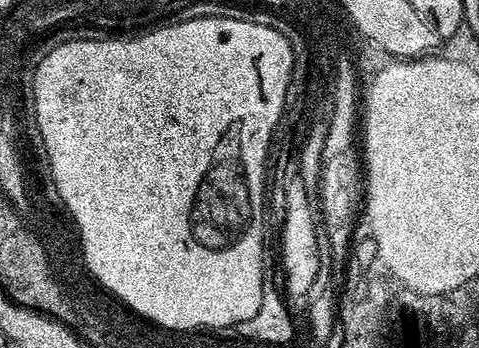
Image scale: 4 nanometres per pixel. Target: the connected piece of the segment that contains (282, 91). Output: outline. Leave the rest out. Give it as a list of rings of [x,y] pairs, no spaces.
[[[204,17],[194,18],[193,21],[180,22],[176,26],[159,26],[142,34],[132,34],[129,40],[118,40],[122,38],[101,38],[98,40],[74,40],[67,41],[50,50],[37,66],[33,75],[33,98],[36,107],[36,119],[34,128],[40,131],[40,140],[44,143],[44,152],[48,155],[48,168],[51,180],[56,183],[58,194],[63,200],[68,200],[70,214],[76,215],[78,230],[84,232],[84,245],[86,246],[86,262],[88,271],[96,278],[97,284],[116,288],[119,296],[124,296],[126,302],[131,302],[134,310],[148,312],[150,318],[171,322],[178,330],[213,330],[228,328],[232,324],[246,322],[246,318],[254,318],[259,303],[262,302],[262,286],[266,279],[264,273],[264,232],[266,233],[266,169],[268,166],[268,153],[273,147],[272,135],[276,127],[282,124],[283,103],[286,101],[287,86],[291,82],[292,67],[295,64],[295,54],[292,52],[290,41],[278,30],[270,26],[259,25],[257,22],[239,21],[233,18]]]

